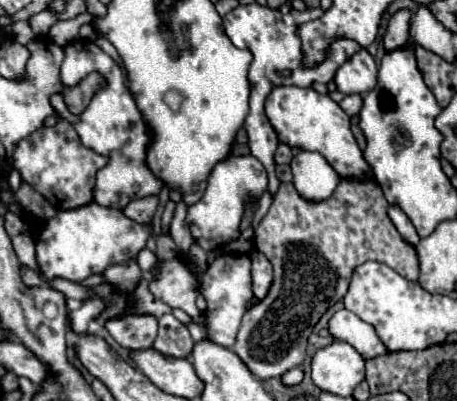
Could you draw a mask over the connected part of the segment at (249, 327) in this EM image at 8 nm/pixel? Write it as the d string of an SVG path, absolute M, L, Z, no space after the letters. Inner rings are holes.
M342 179L332 197L324 201L306 201L298 195L292 183L280 185L270 211L260 221L254 235L256 251L264 253L274 267L274 281L268 295L244 313L236 345L232 347L258 379L282 377L288 369L304 361L306 341L314 325L330 305L346 295L354 267L366 261L380 261L392 267L402 277L418 281L420 271L416 249L398 235L394 223L386 213L388 207L390 205L374 179Z

